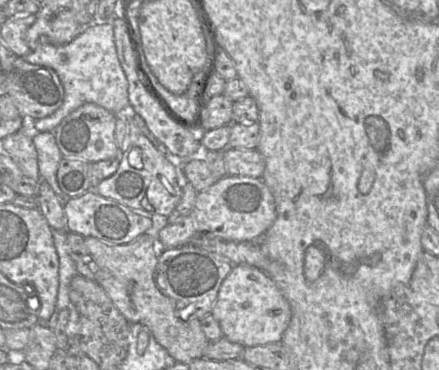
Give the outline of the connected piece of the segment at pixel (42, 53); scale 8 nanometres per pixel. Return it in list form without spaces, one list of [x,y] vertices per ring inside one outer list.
[[[112,23],[90,24],[68,44],[41,44],[22,58],[28,63],[53,69],[64,88],[61,107],[48,117],[32,120],[36,131],[52,132],[70,113],[86,103],[97,104],[112,113],[129,109],[128,80],[117,56]]]

